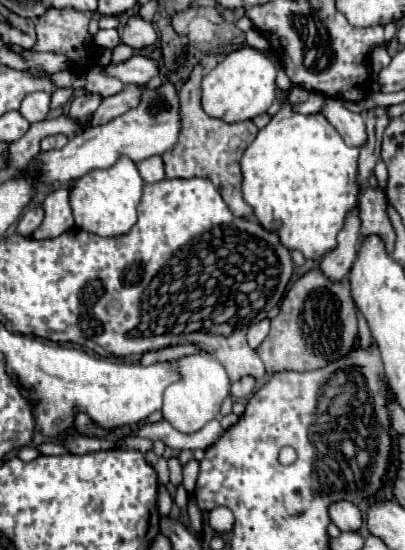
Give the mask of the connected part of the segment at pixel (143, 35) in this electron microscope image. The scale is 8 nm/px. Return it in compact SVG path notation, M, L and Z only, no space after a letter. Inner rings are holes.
M130 17L124 25L122 43L132 49L148 49L158 41L158 35L152 27L152 23L142 21L140 17Z

